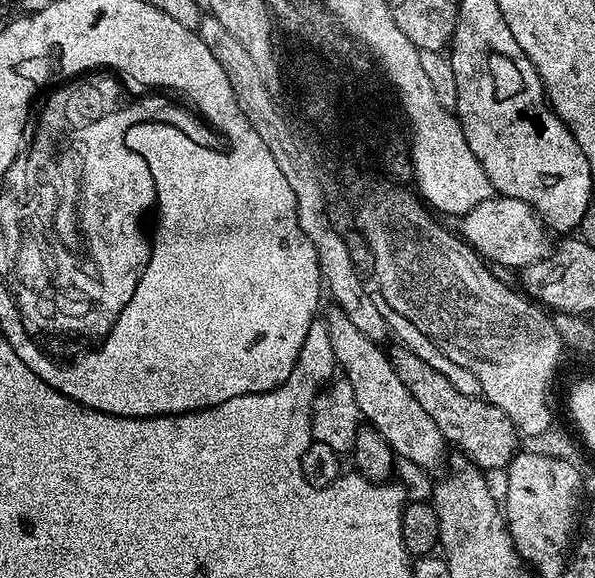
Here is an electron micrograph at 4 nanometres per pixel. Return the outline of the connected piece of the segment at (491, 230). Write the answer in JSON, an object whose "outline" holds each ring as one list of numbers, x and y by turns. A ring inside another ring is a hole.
{"outline":[[492,196,481,200,468,214,462,215,461,237,480,258,499,266,522,268,541,260,553,249,552,235,535,210,520,198]]}

